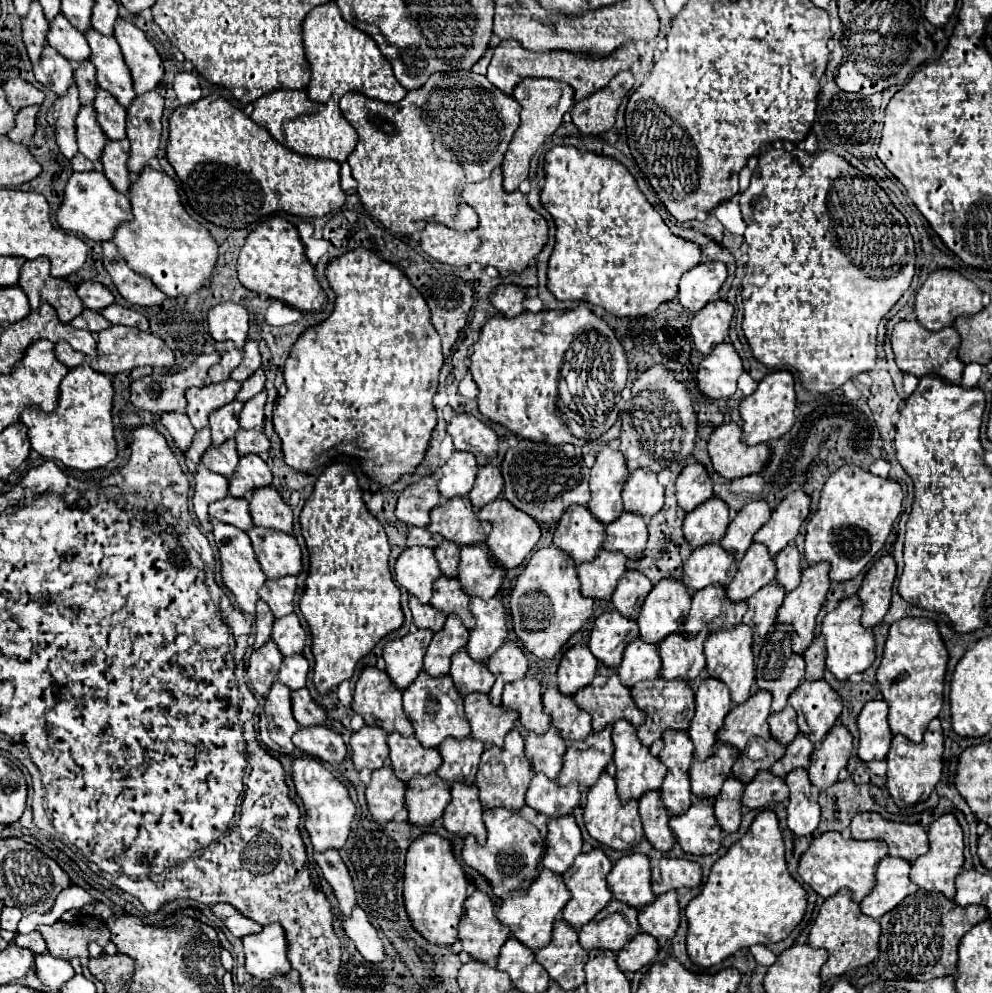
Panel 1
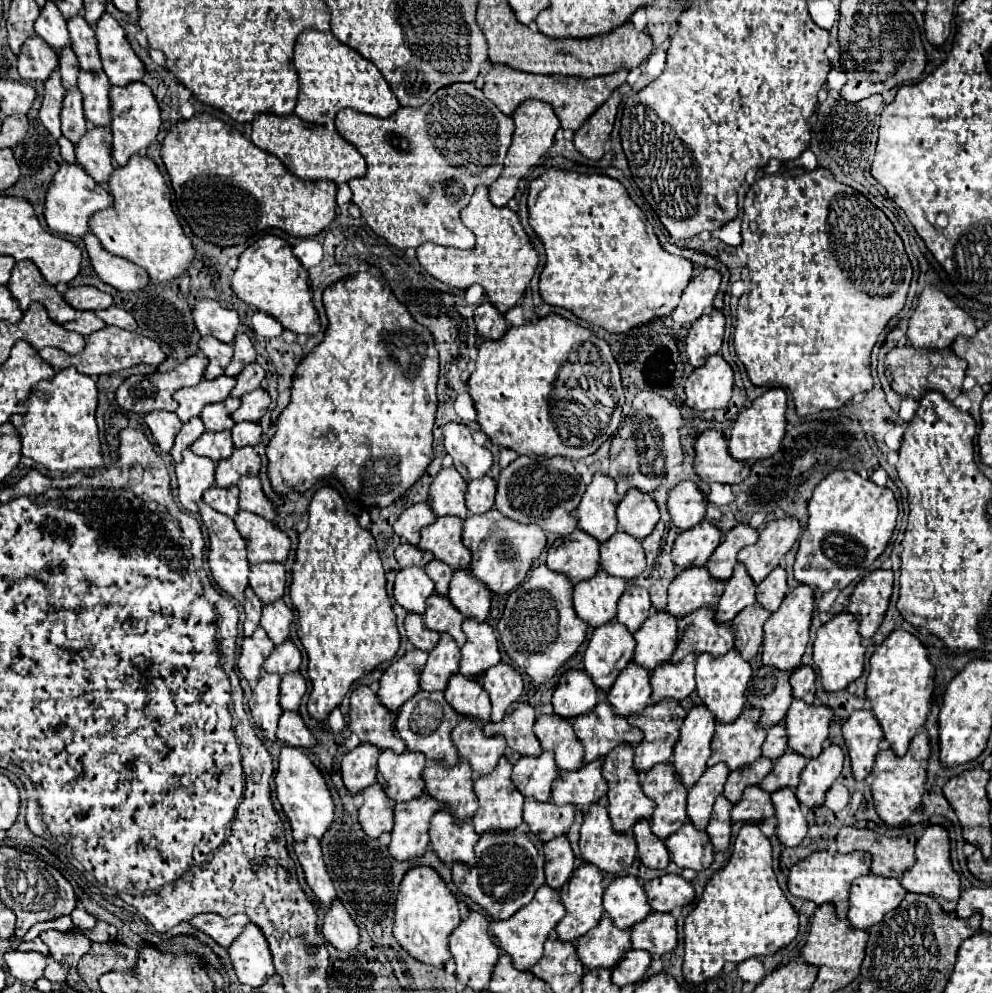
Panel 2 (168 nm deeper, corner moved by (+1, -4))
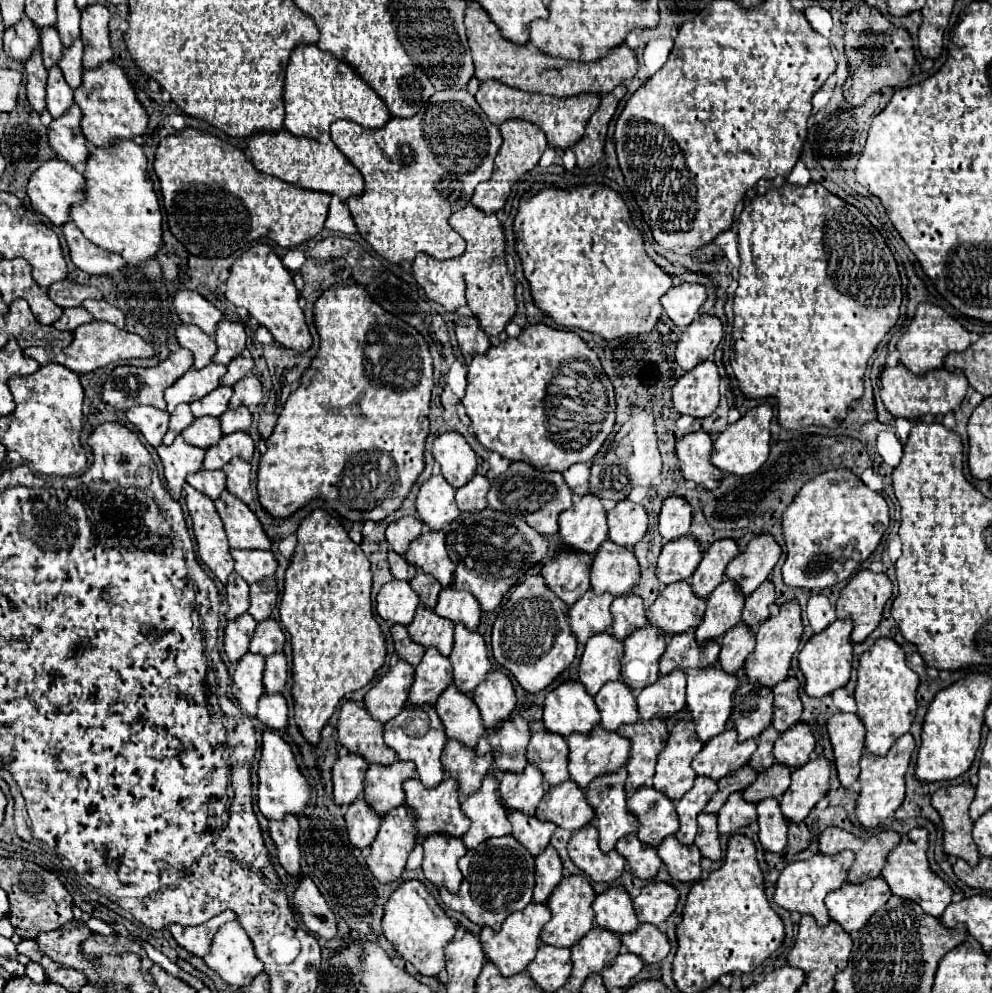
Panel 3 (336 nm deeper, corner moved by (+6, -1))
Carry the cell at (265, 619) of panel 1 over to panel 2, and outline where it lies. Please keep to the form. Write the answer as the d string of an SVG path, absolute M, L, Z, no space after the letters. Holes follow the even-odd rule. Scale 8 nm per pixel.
M248 587L246 589L246 603L244 603L244 611L246 611L246 621L244 621L244 635L252 637L252 633L258 629L260 625L260 617L262 617L262 603L258 601L258 597L254 595L254 591Z

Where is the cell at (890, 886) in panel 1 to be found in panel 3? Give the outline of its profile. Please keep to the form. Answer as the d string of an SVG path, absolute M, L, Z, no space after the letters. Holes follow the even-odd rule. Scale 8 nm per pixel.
M873 878L861 884L845 882L839 890L833 890L825 898L831 920L843 926L845 932L855 932L891 898L885 880Z

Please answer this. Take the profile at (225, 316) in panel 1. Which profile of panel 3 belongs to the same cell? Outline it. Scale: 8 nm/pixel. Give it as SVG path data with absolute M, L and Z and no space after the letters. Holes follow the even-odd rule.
M177 290L173 294L173 306L185 324L195 324L209 336L223 318L223 314L195 290Z

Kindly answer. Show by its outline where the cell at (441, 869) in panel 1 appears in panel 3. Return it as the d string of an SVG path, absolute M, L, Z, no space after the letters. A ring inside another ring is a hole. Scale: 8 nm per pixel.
M417 880L403 882L387 900L385 914L381 920L383 936L393 944L397 954L411 962L415 970L423 976L437 976L445 968L443 950L453 940L457 924L447 918L447 914L439 908L435 898L425 890L425 886Z

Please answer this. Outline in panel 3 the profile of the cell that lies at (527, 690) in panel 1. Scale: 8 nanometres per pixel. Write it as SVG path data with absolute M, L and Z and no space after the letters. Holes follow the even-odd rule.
M513 716L507 722L503 722L501 728L485 730L481 742L475 748L475 754L483 756L491 752L495 768L499 772L521 774L527 766L525 750L529 738L531 738L529 724L521 716Z

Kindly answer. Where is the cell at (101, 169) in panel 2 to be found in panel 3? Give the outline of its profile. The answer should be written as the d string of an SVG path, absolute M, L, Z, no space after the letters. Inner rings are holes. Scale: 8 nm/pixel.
M73 104L69 110L65 110L63 116L59 116L57 120L51 120L47 128L51 150L61 160L69 162L75 168L83 168L85 158L89 156L87 140L81 134L79 120L81 120L81 110L77 104Z

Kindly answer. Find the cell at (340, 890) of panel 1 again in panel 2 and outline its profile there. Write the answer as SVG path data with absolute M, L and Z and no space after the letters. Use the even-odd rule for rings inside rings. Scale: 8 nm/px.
M308 837L306 843L294 843L294 851L298 855L298 861L304 869L306 881L312 887L312 891L318 895L318 899L324 905L332 905L332 901L338 897L334 883L328 875L326 861L324 861L324 851L320 845L320 839Z

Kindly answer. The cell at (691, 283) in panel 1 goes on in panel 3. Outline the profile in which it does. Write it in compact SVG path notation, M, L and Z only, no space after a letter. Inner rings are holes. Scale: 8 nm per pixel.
M679 284L661 296L661 306L673 324L689 326L705 300L707 290L701 284Z

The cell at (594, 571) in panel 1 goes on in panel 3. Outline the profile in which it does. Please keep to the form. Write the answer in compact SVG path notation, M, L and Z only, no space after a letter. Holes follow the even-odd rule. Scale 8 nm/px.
M589 590L577 604L569 608L569 626L579 644L585 644L591 636L607 632L611 628L613 622L609 610L611 602L613 602L611 594L595 596Z

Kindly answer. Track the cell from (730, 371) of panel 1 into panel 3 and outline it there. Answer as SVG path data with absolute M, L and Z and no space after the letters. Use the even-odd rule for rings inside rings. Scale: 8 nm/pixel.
M701 362L673 386L673 406L679 414L707 418L719 406L719 372L715 362Z

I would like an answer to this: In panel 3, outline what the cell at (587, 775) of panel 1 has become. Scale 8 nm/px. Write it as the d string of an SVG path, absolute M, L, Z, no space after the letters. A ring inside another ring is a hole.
M563 782L561 786L551 786L537 806L535 816L545 822L553 822L563 830L579 832L589 826L595 818L593 808L587 804L583 790L573 786L573 782Z

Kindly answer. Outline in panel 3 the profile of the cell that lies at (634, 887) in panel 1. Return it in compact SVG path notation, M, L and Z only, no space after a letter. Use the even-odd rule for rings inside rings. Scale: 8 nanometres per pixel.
M621 886L607 888L603 894L599 894L593 902L593 910L595 910L597 926L601 926L617 936L629 934L639 928L631 898L625 892L625 888L621 888Z

